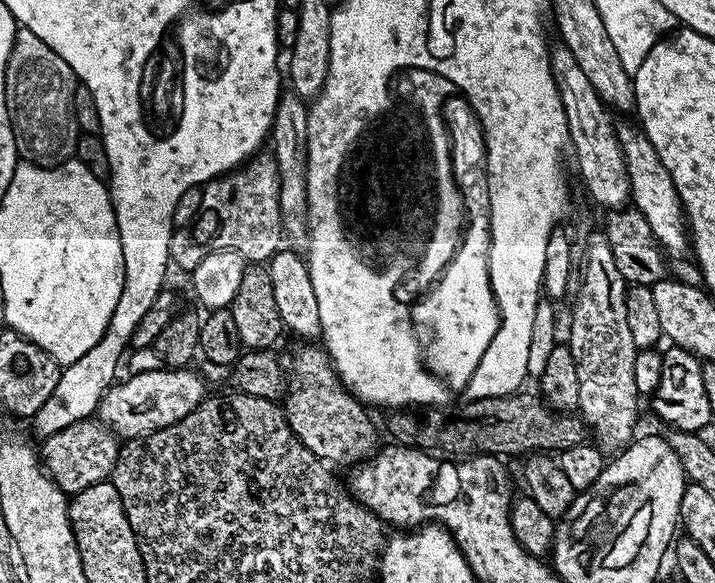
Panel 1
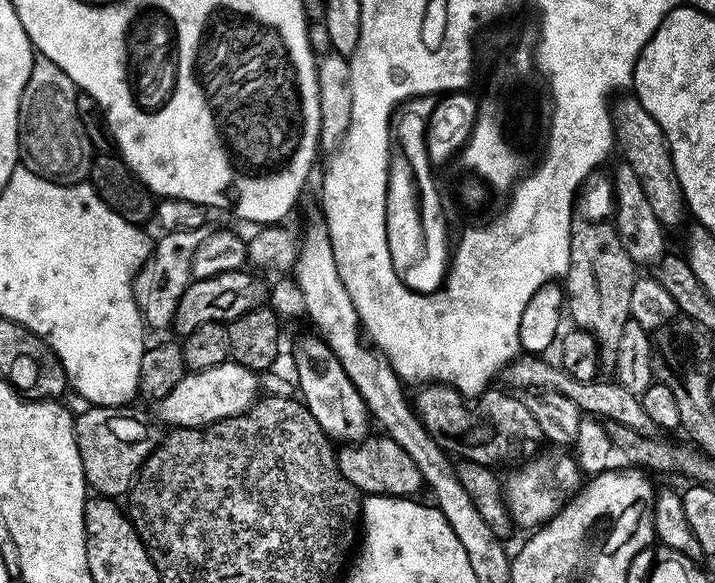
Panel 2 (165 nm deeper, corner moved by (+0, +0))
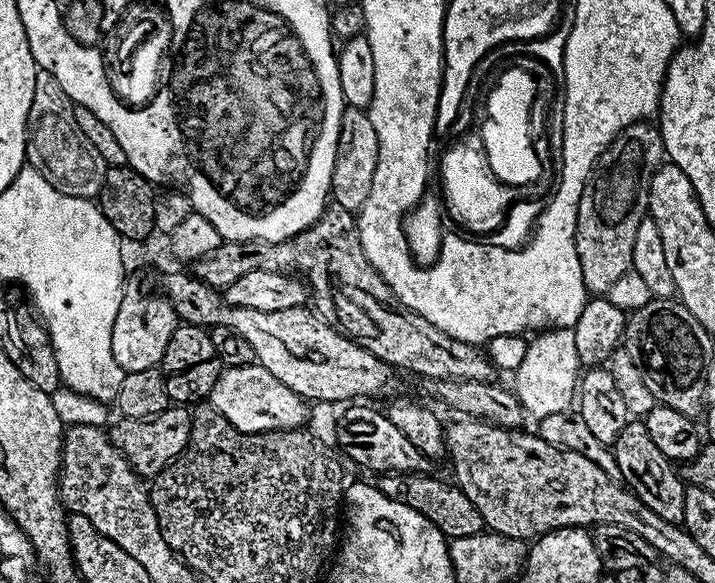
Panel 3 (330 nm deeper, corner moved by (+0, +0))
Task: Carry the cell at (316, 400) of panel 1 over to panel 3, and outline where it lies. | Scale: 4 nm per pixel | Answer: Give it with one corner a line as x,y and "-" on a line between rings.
390,472
381,475
378,487
386,498
394,498
394,502
402,502
402,506
410,506
438,526
438,530
449,541
454,538
470,538
474,534
485,531
486,525
482,514
478,514
478,506
462,494
462,490
455,482
443,484
438,477
423,472

